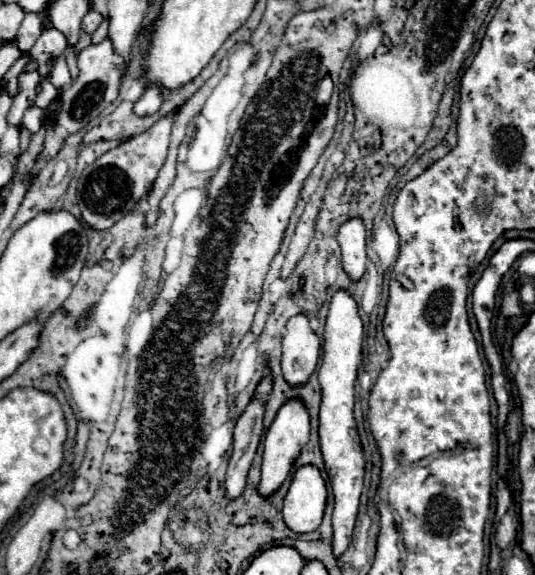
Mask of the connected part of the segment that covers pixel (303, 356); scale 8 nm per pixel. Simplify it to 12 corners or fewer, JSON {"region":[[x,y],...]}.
{"region":[[309,318],[287,322],[281,370],[289,386],[303,386],[319,360]]}

